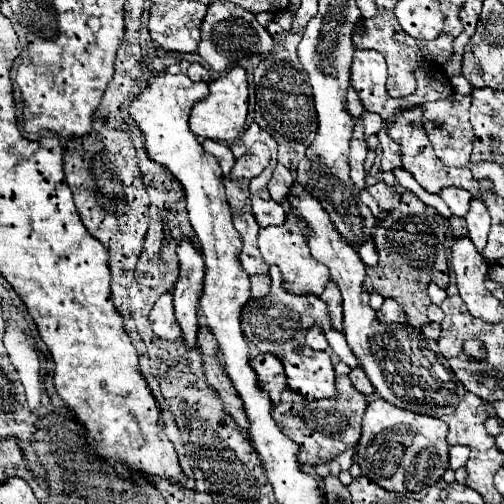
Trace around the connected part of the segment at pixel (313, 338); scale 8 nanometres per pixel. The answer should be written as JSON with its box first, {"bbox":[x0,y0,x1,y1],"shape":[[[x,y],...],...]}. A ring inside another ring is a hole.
{"bbox":[305,326,329,350],"shape":[[[313,326],[313,328],[307,330],[305,344],[309,348],[313,348],[313,350],[327,350],[327,346],[329,346],[329,342],[327,342],[327,338],[325,338],[325,334],[323,334],[323,330],[319,326]]]}

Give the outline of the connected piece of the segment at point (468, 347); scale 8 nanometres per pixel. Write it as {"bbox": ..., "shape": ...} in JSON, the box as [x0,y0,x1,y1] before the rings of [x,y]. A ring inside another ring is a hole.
{"bbox":[465,340,485,360],"shape":[[[469,340],[465,342],[465,352],[475,358],[475,360],[483,360],[485,358],[485,352],[483,352],[483,344],[479,340]]]}

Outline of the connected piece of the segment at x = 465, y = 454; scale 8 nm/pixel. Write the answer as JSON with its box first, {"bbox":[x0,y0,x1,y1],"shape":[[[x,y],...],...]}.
{"bbox":[449,446,469,470],"shape":[[[451,446],[449,448],[449,468],[451,470],[465,466],[467,458],[469,458],[469,448],[465,448],[465,446]]]}

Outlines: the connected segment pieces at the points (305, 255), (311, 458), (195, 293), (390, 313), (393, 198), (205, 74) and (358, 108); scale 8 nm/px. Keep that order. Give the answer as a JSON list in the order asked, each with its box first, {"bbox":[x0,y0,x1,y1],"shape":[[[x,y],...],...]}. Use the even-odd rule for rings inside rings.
[{"bbox":[257,214,329,294],"shape":[[[287,214],[287,220],[281,226],[267,226],[259,230],[259,240],[257,246],[261,250],[261,256],[267,264],[279,266],[283,274],[285,288],[291,294],[321,294],[325,290],[325,284],[329,282],[329,268],[323,264],[317,264],[313,256],[309,256],[309,244],[305,244],[305,236],[309,236],[309,228],[297,220],[297,216]]]},{"bbox":[273,376,367,464],"shape":[[[337,376],[339,396],[331,400],[313,400],[307,402],[293,390],[285,390],[281,394],[281,402],[273,406],[273,420],[281,428],[281,432],[299,444],[299,464],[329,464],[333,456],[345,452],[345,448],[357,448],[361,438],[361,418],[367,408],[367,396],[359,392],[349,376]]]},{"bbox":[173,238,205,348],"shape":[[[183,238],[179,248],[179,280],[173,290],[175,298],[175,316],[181,326],[181,336],[187,344],[187,348],[197,348],[197,306],[203,292],[203,278],[205,278],[205,266],[203,256],[195,250],[193,242]]]},{"bbox":[377,298,405,322],"shape":[[[385,298],[383,306],[377,310],[377,320],[381,322],[405,322],[405,312],[393,298]]]},{"bbox":[367,181,400,211],"shape":[[[383,181],[367,188],[372,194],[382,211],[389,211],[396,208],[400,203],[400,195],[394,188],[389,188]]]},{"bbox":[187,64,211,82],"shape":[[[191,64],[189,66],[189,70],[187,70],[187,76],[193,80],[193,82],[211,82],[211,74],[209,74],[209,70],[205,68],[205,66],[201,66],[201,64]]]},{"bbox":[347,88,365,118],"shape":[[[349,88],[349,92],[347,92],[347,108],[353,114],[353,118],[359,118],[363,114],[363,110],[365,110],[359,96],[357,96],[357,92],[355,92],[355,88]]]}]

